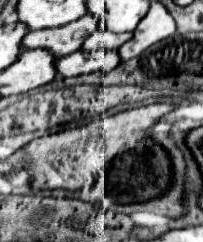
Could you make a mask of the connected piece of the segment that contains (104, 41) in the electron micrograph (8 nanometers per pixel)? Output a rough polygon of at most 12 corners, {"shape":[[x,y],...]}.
{"shape":[[95,30],[81,50],[117,50],[131,38],[129,32],[113,34]]}

